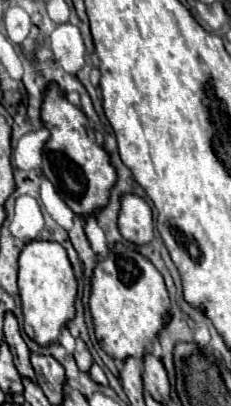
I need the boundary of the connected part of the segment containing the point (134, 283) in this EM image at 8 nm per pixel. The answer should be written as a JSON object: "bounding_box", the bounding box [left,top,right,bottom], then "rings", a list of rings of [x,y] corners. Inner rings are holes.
{"bounding_box":[88,242,170,360],"rings":[[[116,242],[108,246],[108,256],[100,258],[92,272],[88,306],[100,348],[112,358],[124,360],[126,356],[144,356],[146,344],[162,328],[162,314],[170,310],[170,300],[164,278],[154,264],[130,242]]]}

